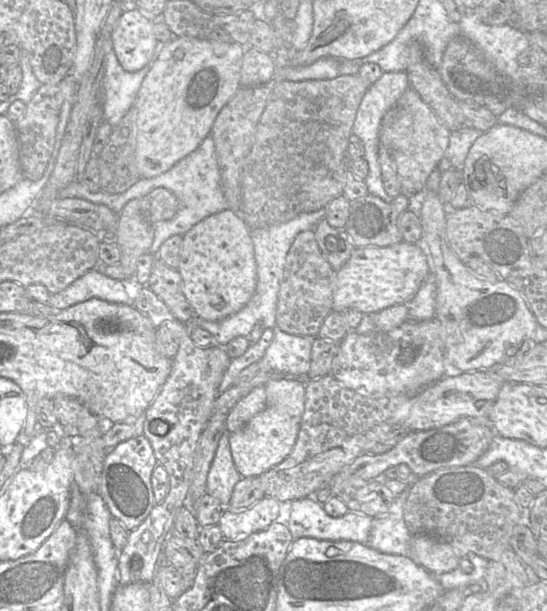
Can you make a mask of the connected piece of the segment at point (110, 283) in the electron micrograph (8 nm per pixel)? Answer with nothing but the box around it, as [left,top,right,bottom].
[47,269,134,310]

